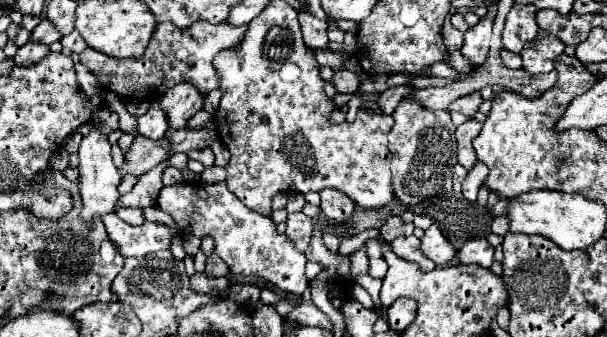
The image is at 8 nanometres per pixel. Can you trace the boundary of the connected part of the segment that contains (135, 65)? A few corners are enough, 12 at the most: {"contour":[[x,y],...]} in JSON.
{"contour":[[164,21],[140,59],[86,47],[80,61],[124,99],[156,101],[178,83],[218,87],[212,59],[246,27]]}

